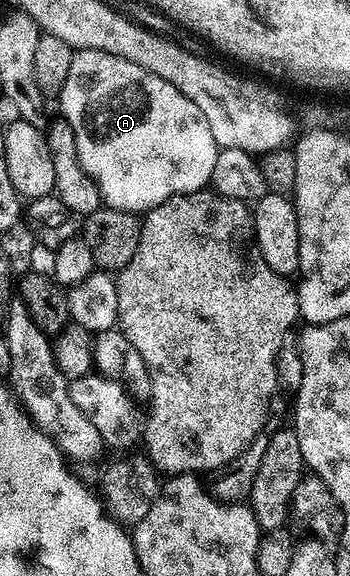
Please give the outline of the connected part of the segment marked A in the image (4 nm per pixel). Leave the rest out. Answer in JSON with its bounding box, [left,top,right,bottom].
[61,50,220,216]

